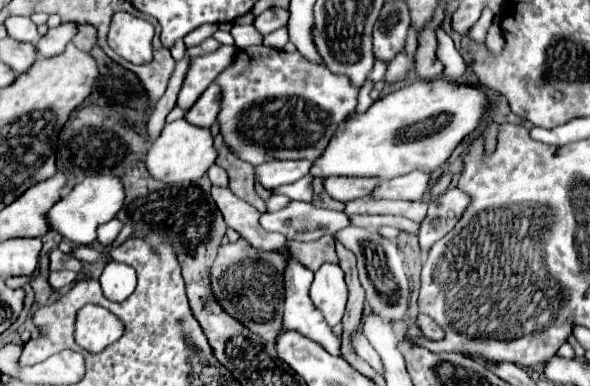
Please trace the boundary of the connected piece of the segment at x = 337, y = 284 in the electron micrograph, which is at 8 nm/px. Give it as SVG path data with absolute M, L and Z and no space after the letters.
M322 264L314 274L314 282L310 286L310 300L322 312L326 324L334 328L340 324L346 308L348 288L344 282L344 272L338 264Z

